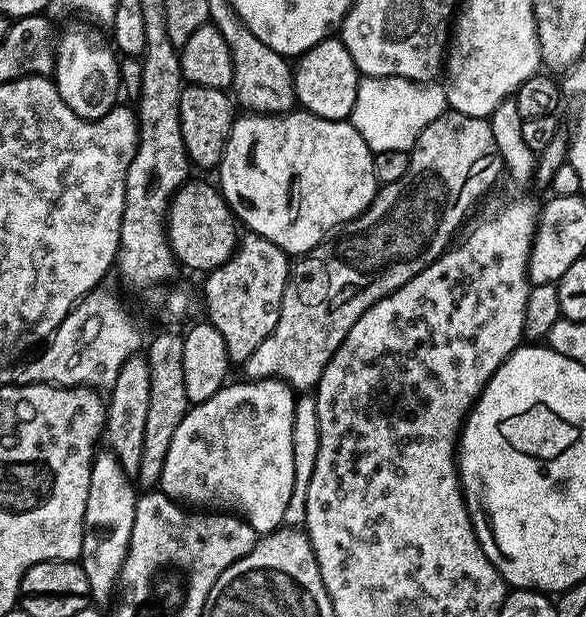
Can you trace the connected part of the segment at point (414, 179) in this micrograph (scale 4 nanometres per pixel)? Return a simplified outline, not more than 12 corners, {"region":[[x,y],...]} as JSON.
{"region":[[447,109],[358,219],[290,266],[246,380],[316,388],[351,325],[503,172]]}

